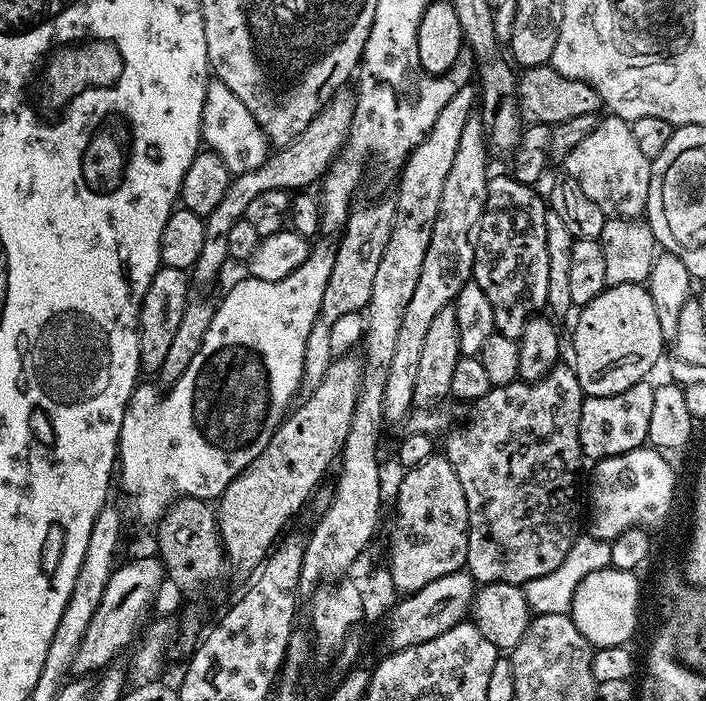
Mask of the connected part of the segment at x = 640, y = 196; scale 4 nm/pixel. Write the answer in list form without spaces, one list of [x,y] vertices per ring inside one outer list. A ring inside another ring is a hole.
[[[611,114],[605,115],[600,124],[590,131],[590,134],[587,134],[586,138],[582,139],[582,142],[574,150],[570,151],[569,156],[563,160],[562,164],[567,175],[576,179],[578,186],[582,186],[585,194],[603,210],[605,217],[636,218],[647,209],[652,161],[646,158],[646,154],[642,154],[629,121]]]

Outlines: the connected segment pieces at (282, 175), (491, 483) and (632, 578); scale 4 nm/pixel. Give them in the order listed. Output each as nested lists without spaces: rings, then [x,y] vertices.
[[[348,86],[339,88],[330,98],[330,102],[314,118],[314,122],[310,122],[310,126],[306,126],[306,130],[298,134],[298,138],[273,151],[268,159],[262,162],[262,166],[233,175],[229,179],[226,194],[222,194],[222,202],[218,202],[218,206],[214,206],[214,210],[205,219],[206,239],[202,245],[202,254],[198,254],[198,262],[194,262],[194,266],[190,269],[193,281],[219,278],[224,264],[229,263],[226,246],[230,229],[234,226],[234,222],[244,217],[246,206],[250,206],[250,202],[254,202],[258,194],[268,192],[271,188],[308,190],[323,177],[332,160],[344,149],[344,143],[348,141],[355,109],[355,91]]]
[[[557,363],[546,378],[533,384],[517,378],[511,384],[492,387],[471,405],[472,413],[464,428],[453,427],[443,437],[442,454],[450,466],[454,466],[454,474],[458,474],[458,482],[462,482],[462,494],[466,494],[466,571],[480,584],[506,582],[523,586],[531,579],[557,570],[581,531],[582,496],[580,500],[580,484],[576,479],[580,476],[582,461],[580,419],[586,397],[575,367],[565,364]]]
[[[606,567],[590,572],[578,584],[569,616],[593,649],[627,645],[638,626],[640,584],[635,571]]]

